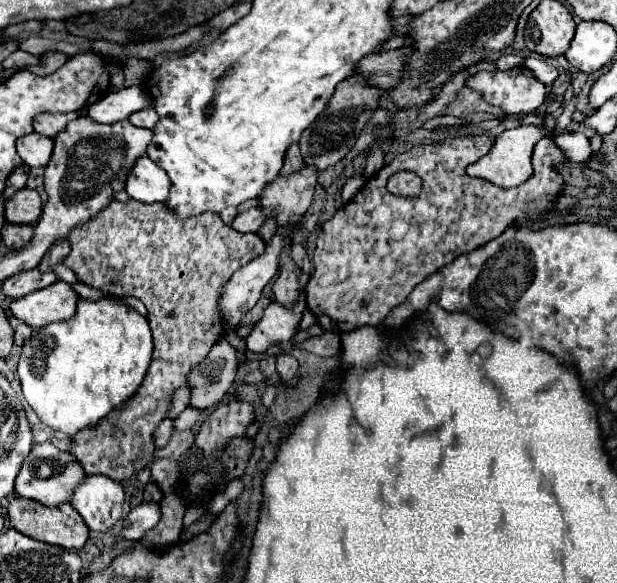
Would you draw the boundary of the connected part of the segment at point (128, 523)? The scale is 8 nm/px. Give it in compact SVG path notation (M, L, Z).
M140 503L134 507L128 517L124 519L124 531L122 535L130 541L140 541L152 527L160 521L160 505L158 503Z

